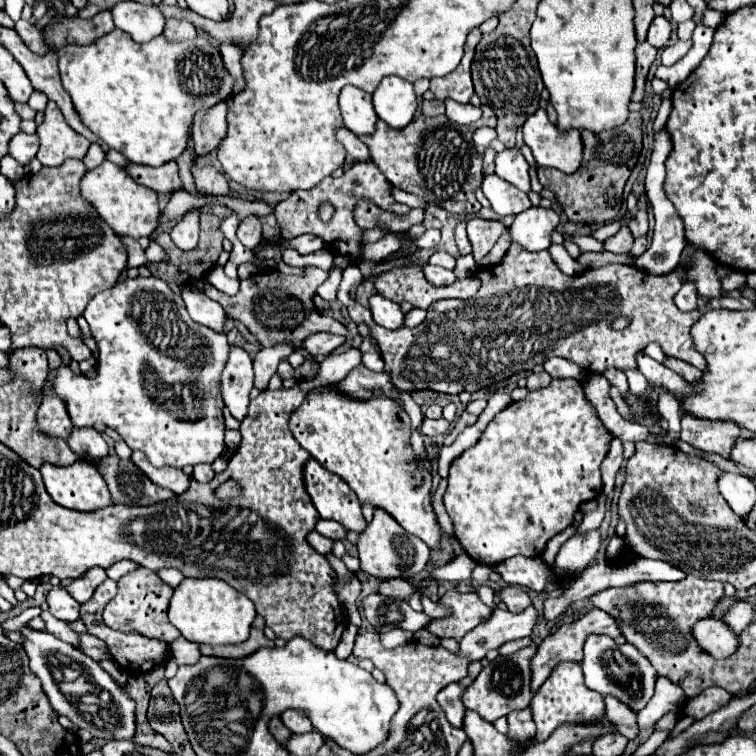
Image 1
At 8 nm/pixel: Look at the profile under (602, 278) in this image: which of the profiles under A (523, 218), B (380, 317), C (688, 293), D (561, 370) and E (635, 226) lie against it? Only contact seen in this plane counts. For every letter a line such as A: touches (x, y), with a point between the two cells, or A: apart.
A: touches (528, 250)
B: touches (379, 325)
C: touches (675, 303)
D: touches (567, 360)
E: apart

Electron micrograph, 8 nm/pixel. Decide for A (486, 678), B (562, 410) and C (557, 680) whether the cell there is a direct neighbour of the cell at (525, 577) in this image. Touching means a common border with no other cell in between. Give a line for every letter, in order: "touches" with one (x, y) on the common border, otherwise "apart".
A: apart
B: touches (514, 556)
C: apart

